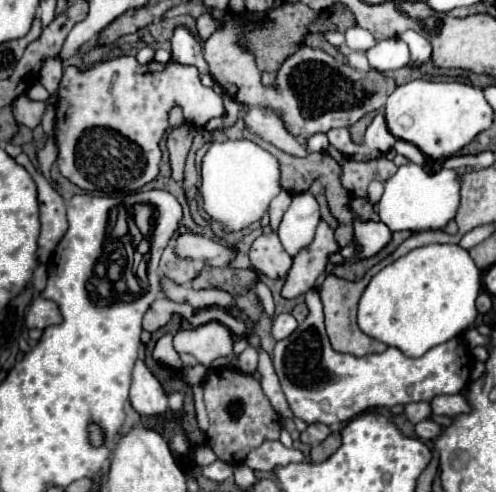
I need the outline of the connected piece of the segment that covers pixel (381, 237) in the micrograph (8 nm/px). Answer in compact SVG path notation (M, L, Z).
M356 221L354 223L354 241L362 247L362 251L356 255L356 259L366 259L376 255L382 247L390 241L390 229L382 225L380 221Z

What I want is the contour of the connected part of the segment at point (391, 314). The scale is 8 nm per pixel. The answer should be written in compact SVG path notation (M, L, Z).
M426 245L420 249L412 249L408 255L386 265L372 277L360 299L358 325L368 337L374 337L388 347L400 349L408 357L422 357L434 345L446 343L452 337L460 335L478 317L474 305L478 293L480 271L468 251L464 251L460 245Z

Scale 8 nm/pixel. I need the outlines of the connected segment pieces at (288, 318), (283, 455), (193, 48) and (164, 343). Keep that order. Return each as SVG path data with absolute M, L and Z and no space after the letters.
M280 313L280 315L276 315L274 321L272 321L272 337L274 337L276 341L286 339L296 327L298 327L298 323L296 323L296 319L294 319L290 313Z
M264 441L258 449L248 453L244 463L254 471L274 471L280 465L300 461L304 461L304 455L298 449L288 449L280 441Z
M178 27L170 43L172 43L172 61L180 65L206 67L206 61L202 57L202 43L198 43L198 39L192 37L186 29Z
M170 333L162 335L162 337L156 341L156 347L154 347L154 351L152 351L152 357L154 357L158 363L170 365L170 367L176 367L176 369L180 369L180 365L182 365L178 353L176 353L174 347L172 347L172 337L170 337Z

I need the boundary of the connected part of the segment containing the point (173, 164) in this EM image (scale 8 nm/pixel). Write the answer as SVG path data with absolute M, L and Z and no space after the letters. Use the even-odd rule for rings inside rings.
M182 123L180 127L172 129L168 135L168 153L170 153L170 169L172 169L172 179L182 183L182 169L186 161L186 153L190 151L192 139L196 135L196 127L192 123Z

